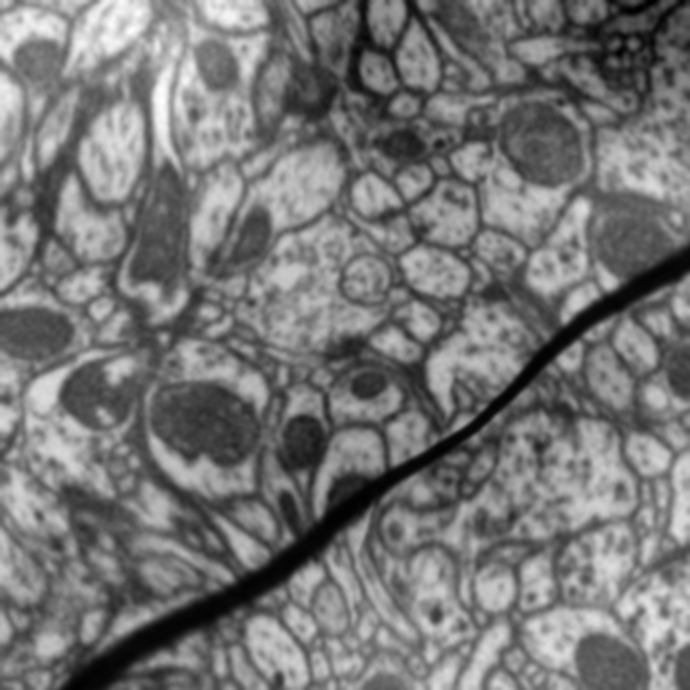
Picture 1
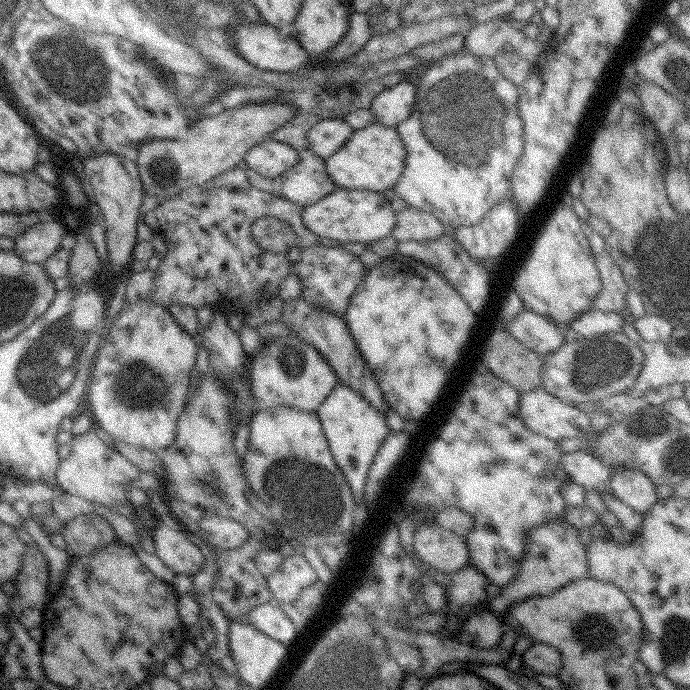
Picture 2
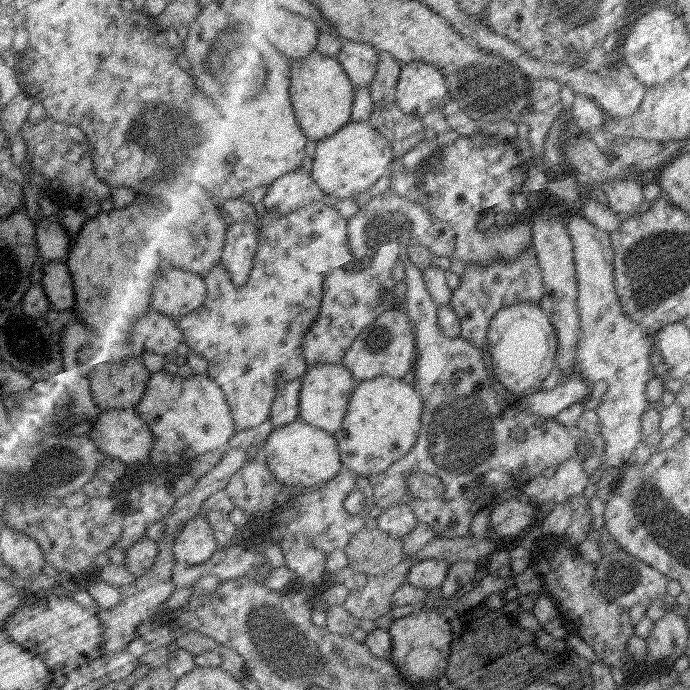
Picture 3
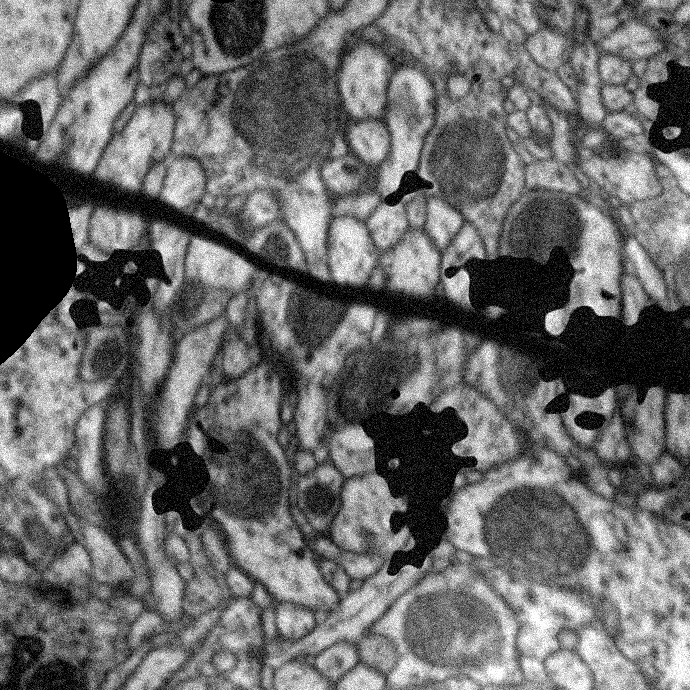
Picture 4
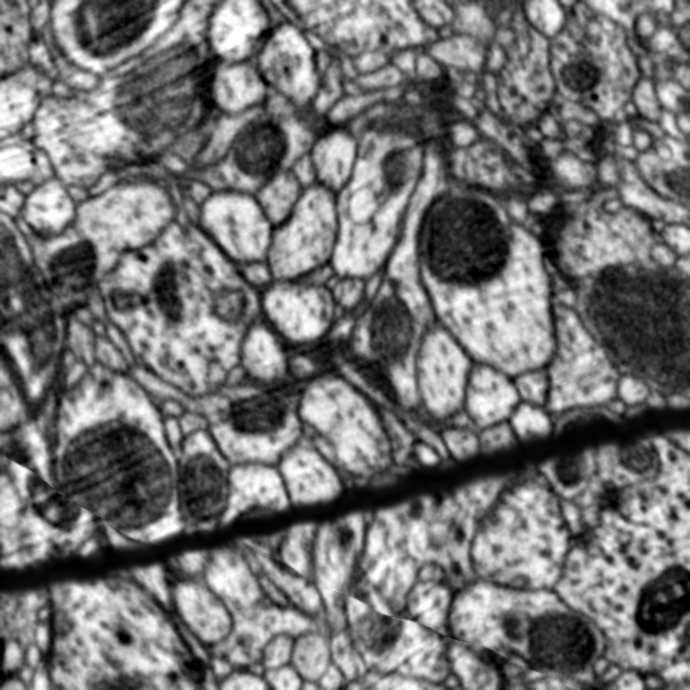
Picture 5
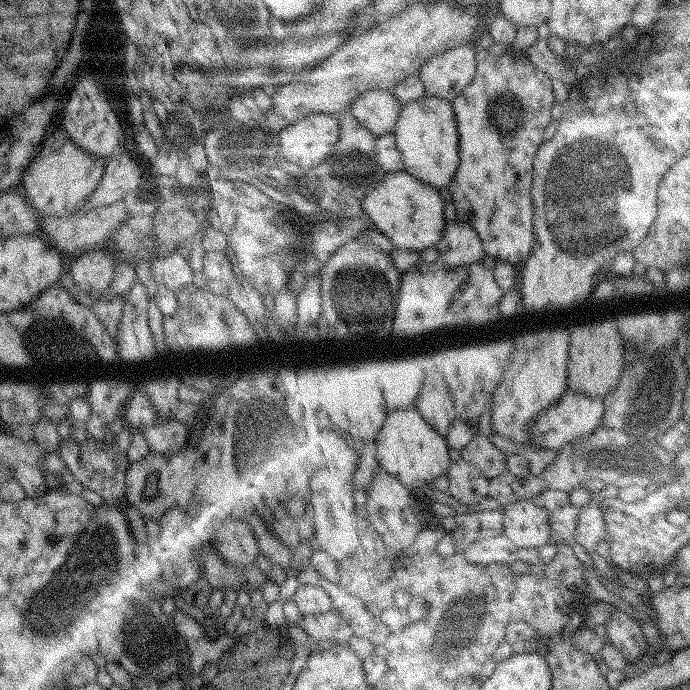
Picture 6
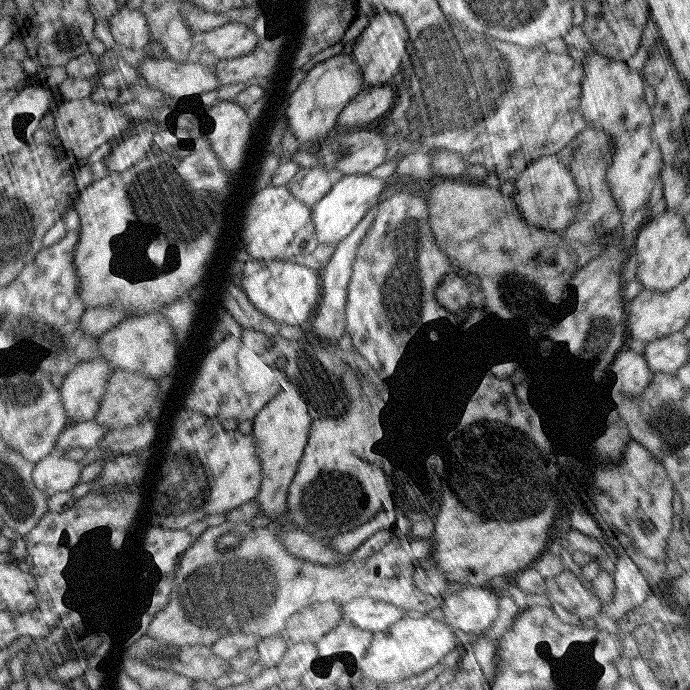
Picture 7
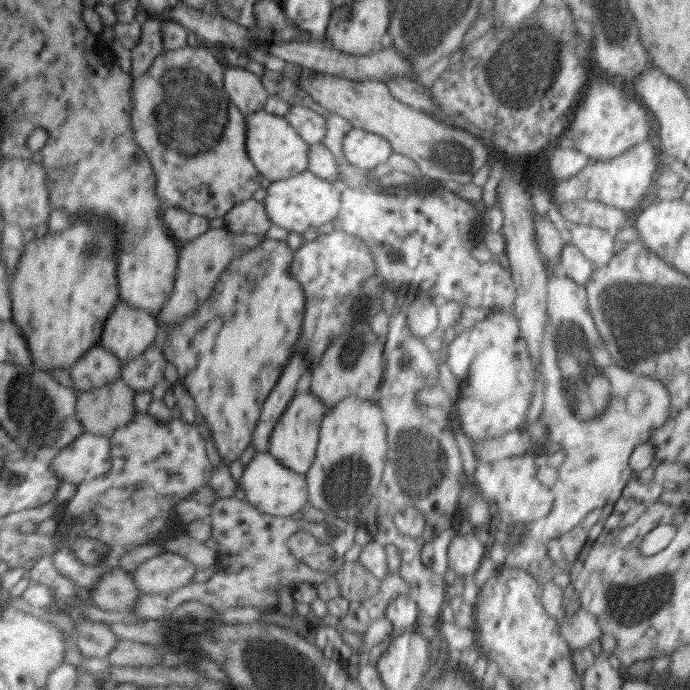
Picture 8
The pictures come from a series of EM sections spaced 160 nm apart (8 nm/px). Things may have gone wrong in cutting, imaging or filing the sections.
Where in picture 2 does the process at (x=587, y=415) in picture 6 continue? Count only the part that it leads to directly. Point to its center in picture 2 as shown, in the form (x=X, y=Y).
(x=548, y=417)

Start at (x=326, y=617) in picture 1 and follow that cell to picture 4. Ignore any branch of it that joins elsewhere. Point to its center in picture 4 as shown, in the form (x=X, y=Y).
(x=379, y=652)

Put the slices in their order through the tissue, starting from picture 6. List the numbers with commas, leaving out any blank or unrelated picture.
6, 3, 8, 2, 1, 5, 7, 4

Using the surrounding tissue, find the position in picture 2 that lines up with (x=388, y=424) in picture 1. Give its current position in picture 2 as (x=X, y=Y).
(x=318, y=405)

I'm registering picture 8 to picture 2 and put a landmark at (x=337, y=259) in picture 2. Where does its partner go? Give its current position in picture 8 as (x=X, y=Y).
(x=319, y=254)

